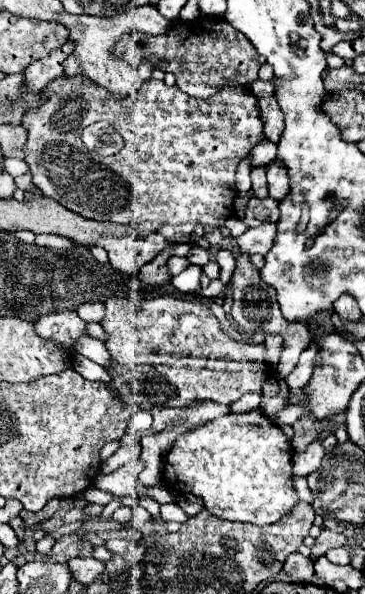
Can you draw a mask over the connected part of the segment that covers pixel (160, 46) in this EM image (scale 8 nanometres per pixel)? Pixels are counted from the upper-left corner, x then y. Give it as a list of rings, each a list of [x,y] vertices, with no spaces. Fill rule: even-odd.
[[[199,17],[193,23],[173,23],[165,35],[157,37],[127,33],[117,43],[115,53],[135,67],[139,67],[143,59],[151,59],[153,65],[163,61],[161,67],[177,77],[177,87],[193,97],[209,97],[225,79],[231,79],[237,85],[247,85],[257,79],[257,71],[265,63],[265,57],[259,57],[251,41],[223,21],[223,17]]]

